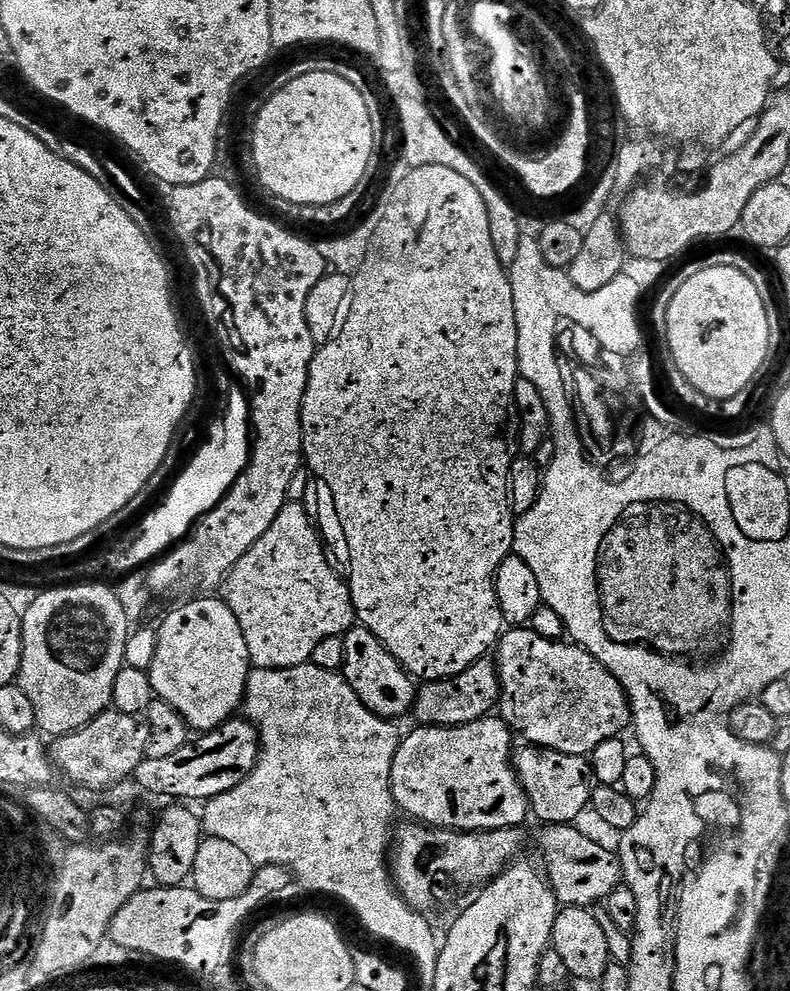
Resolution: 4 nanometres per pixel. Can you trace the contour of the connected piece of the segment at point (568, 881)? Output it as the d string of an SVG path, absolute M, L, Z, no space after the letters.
M550 824L540 836L540 848L544 851L543 871L560 906L591 909L604 902L608 895L622 884L622 873L617 853L603 848L572 824Z

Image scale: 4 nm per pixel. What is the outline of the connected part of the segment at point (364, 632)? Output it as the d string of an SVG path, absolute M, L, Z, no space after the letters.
M355 626L343 635L344 667L342 675L348 684L362 698L362 702L374 714L385 718L397 718L413 711L418 695L413 677L386 650L386 646L372 631L363 626Z

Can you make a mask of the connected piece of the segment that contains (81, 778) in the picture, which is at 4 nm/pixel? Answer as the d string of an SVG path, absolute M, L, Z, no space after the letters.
M109 710L98 714L86 727L61 736L51 745L50 759L55 771L88 792L104 792L124 779L135 777L136 767L148 754L150 729L143 719L130 713Z

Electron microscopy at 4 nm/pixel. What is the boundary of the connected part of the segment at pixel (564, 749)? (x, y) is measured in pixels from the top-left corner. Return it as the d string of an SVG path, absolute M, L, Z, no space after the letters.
M512 626L501 635L498 643L494 648L494 663L498 669L500 678L500 698L498 701L498 712L505 724L512 729L517 737L525 736L529 745L537 748L549 748L550 750L558 750L562 754L570 754L571 756L591 757L592 752L602 742L608 739L614 739L621 735L623 728L626 729L633 723L632 708L628 702L628 695L624 693L624 688L614 678L614 674L610 674L606 670L606 666L602 666L602 662L598 662L588 653L585 648L581 648L575 642L561 642L560 640L547 640L540 637L539 634L533 632L528 626Z

